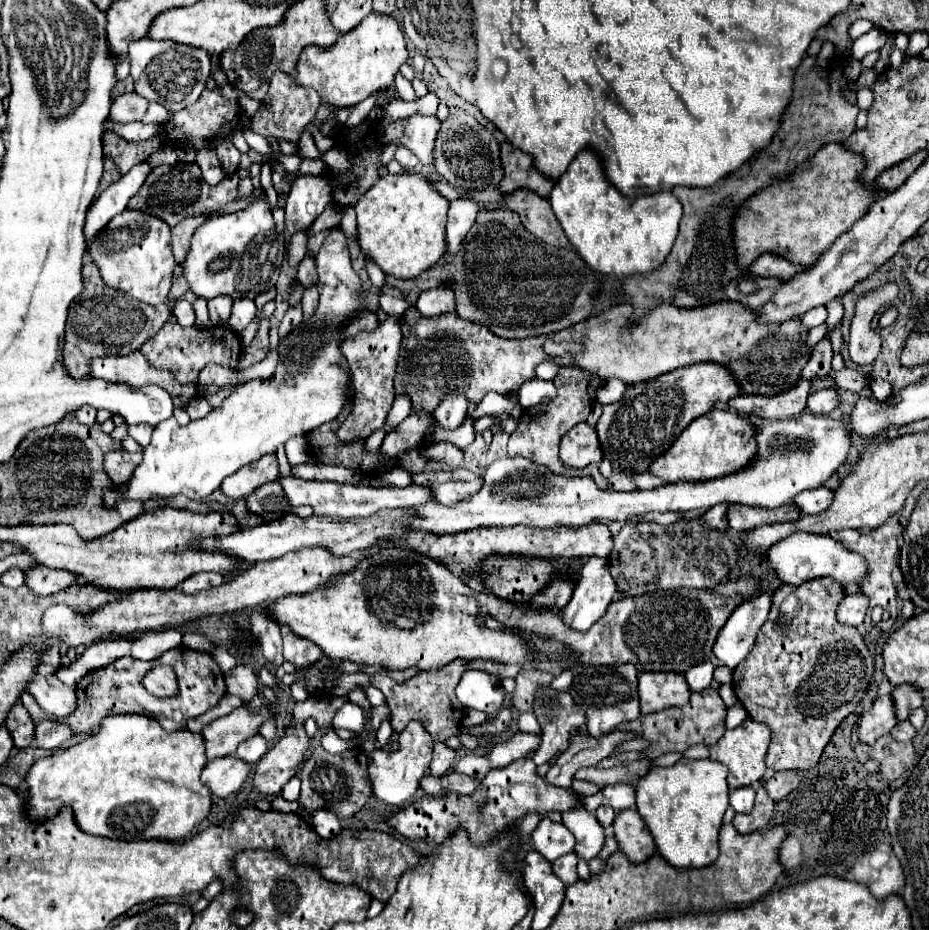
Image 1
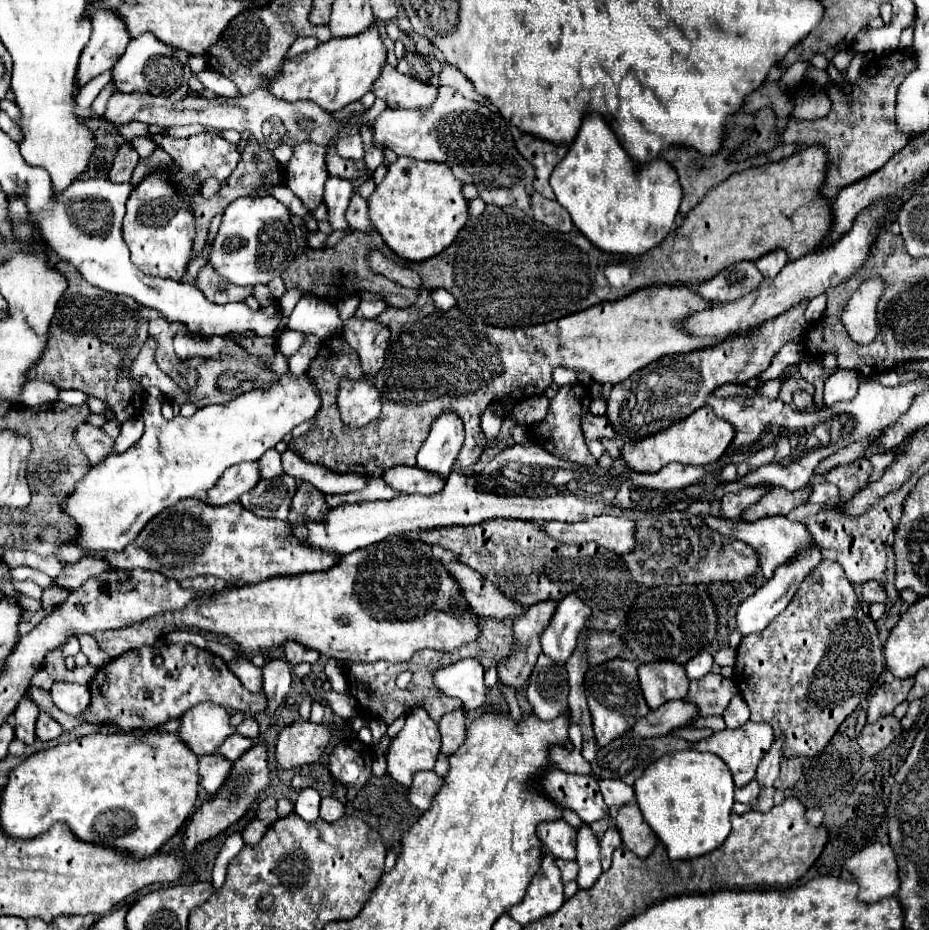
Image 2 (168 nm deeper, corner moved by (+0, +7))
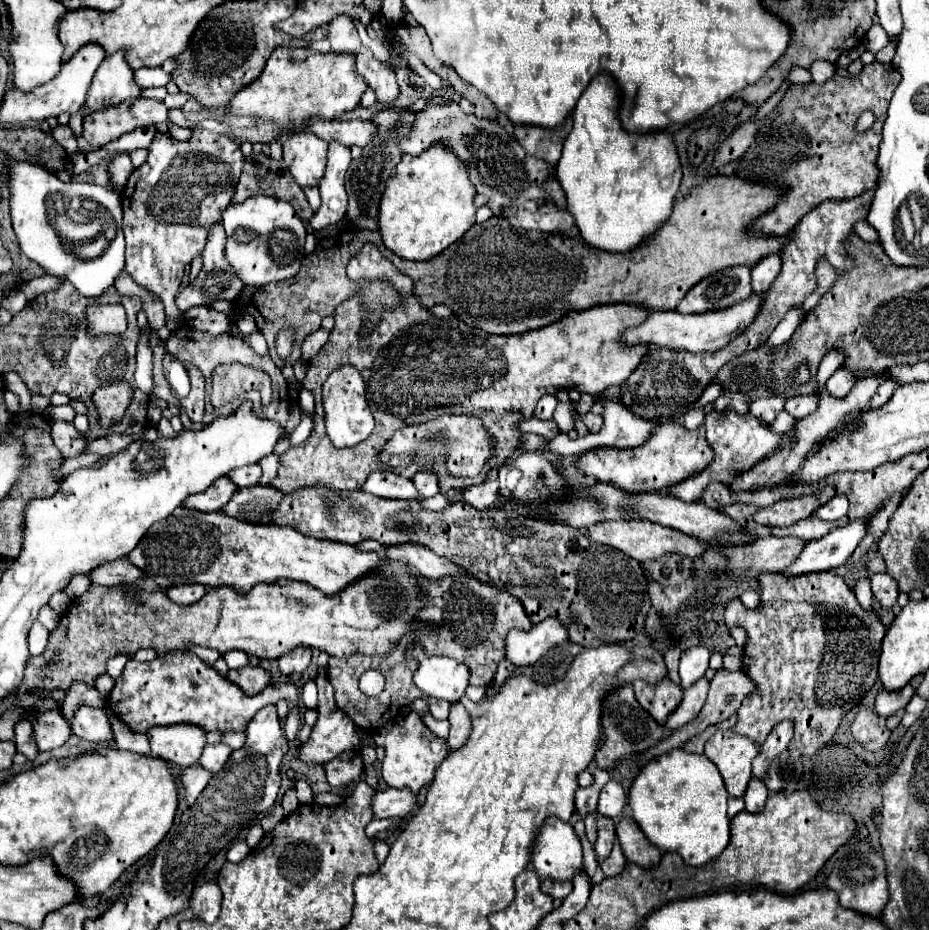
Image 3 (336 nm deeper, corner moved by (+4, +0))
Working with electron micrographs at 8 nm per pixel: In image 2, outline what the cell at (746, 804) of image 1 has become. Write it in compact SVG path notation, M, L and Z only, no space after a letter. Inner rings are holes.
M755 779L741 789L735 789L735 801L739 801L739 803L753 805L757 801L757 795L759 795L759 785L757 785Z

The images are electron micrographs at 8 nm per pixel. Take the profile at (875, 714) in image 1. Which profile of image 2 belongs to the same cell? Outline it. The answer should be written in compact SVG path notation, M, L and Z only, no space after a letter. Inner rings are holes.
M893 679L877 689L867 707L867 721L875 723L883 715L891 715L893 709L905 701L909 689L913 687L913 679Z

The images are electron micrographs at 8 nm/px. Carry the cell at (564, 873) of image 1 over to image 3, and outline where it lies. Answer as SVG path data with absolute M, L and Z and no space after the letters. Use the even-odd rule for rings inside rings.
M543 880L543 882L541 882L541 890L543 890L545 894L549 894L551 898L559 898L559 900L563 900L563 898L569 896L569 892L571 892L571 882L569 882L569 880L567 880L567 882Z

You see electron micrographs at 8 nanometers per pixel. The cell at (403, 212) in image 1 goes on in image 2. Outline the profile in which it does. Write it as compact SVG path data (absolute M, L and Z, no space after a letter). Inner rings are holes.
M399 157L367 199L369 219L397 257L425 261L445 251L467 221L467 199L461 195L461 187L463 183L449 173L447 165Z

